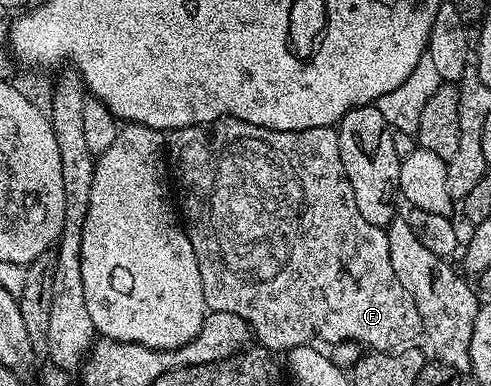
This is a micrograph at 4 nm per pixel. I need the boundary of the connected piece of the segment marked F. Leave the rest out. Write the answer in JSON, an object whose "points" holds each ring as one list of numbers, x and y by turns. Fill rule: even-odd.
{"points":[[225,117,215,119,212,123,196,123,193,127,180,127,176,131,169,131,166,135,166,163,170,168,170,179,174,184,175,194,178,196,178,214,184,224,184,232,190,237,190,245,194,245,194,257,198,257,198,273,202,273,202,293,204,294,204,305,208,311,221,311,222,313,232,313,234,317,240,317,242,321,248,323,249,332,257,339,259,346,269,353,287,353,293,347,304,344,315,344,321,339,326,345,333,345,340,342,354,342,360,344,361,348,371,349,376,353,388,353,392,347,400,347,403,343,408,343,412,338,421,334,421,323,418,309,415,308,414,301,408,295,398,279,394,275,394,268,390,259,390,247,388,245,389,232,382,227,370,225,362,213,358,213,358,205,354,202,354,189,350,189,350,181,346,177,346,169,342,169,342,153,338,153,338,137,336,136,335,126,315,127,314,129,302,129,301,131,275,131,266,129,258,125,250,125,241,119]]}

